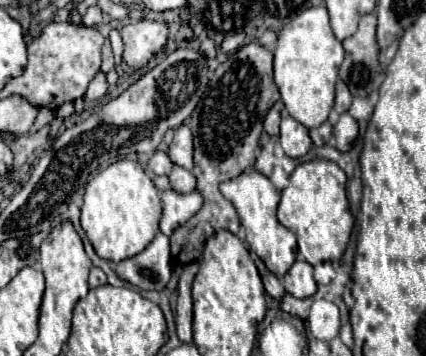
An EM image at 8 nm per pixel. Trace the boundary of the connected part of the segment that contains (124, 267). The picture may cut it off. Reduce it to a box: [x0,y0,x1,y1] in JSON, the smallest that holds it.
[114,233,172,291]

